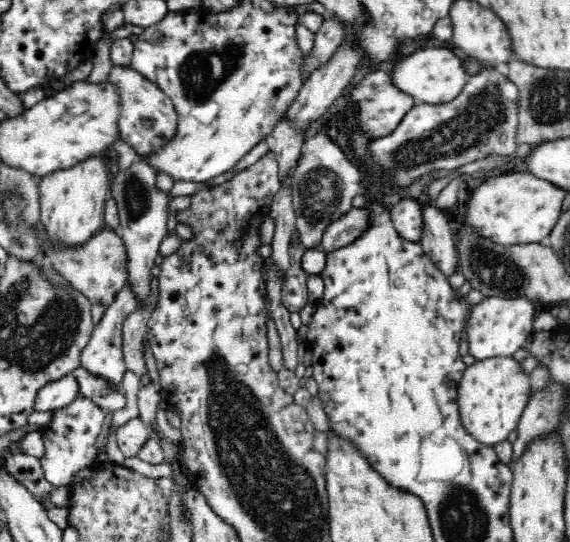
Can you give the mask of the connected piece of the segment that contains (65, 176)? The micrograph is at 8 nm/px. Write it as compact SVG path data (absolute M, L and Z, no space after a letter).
M101 152L79 160L74 166L59 168L40 178L37 184L40 221L47 226L55 243L78 244L105 227L104 205L109 197L110 181L107 163Z

